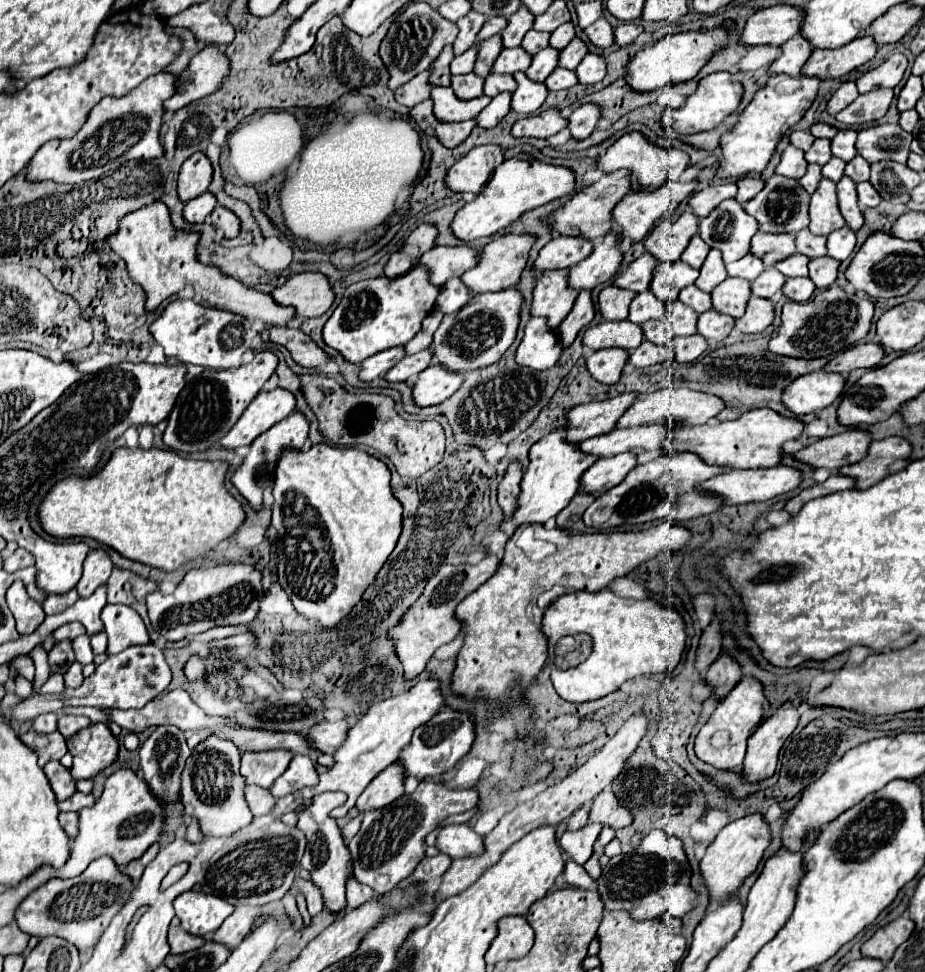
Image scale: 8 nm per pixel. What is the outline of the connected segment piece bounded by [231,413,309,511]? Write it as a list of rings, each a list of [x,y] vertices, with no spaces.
[[[291,413],[289,417],[285,417],[283,421],[279,421],[277,425],[273,425],[269,431],[265,431],[263,435],[259,435],[253,443],[251,443],[251,451],[247,453],[247,457],[243,459],[243,463],[235,469],[231,483],[233,487],[241,493],[243,499],[247,499],[249,507],[253,511],[261,509],[263,503],[263,493],[267,487],[273,487],[273,477],[275,477],[275,465],[281,457],[281,453],[285,449],[303,449],[305,441],[307,441],[307,429],[309,423],[301,413]]]

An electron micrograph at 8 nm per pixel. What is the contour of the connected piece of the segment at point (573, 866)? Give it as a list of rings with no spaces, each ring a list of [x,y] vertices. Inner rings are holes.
[[[567,861],[567,865],[565,865],[565,873],[563,873],[563,881],[565,881],[565,885],[571,885],[571,887],[587,887],[587,885],[591,885],[591,883],[595,883],[589,875],[587,875],[587,871],[583,869],[583,867],[579,867],[577,863],[569,863]]]

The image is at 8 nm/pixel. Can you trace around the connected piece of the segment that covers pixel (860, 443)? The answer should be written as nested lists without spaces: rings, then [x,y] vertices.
[[[847,429],[845,433],[825,437],[803,447],[801,451],[793,453],[793,459],[807,463],[811,467],[825,467],[833,471],[861,461],[867,455],[869,443],[871,443],[869,433],[859,429]]]

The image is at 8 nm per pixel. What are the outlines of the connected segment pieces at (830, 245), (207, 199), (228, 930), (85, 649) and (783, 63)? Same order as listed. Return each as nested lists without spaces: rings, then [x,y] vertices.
[[[847,227],[837,229],[827,237],[827,255],[837,261],[847,259],[853,253],[853,249],[855,249],[855,233]]]
[[[203,193],[203,195],[199,195],[199,197],[195,197],[195,199],[185,203],[185,207],[183,207],[183,219],[187,223],[203,223],[205,217],[215,209],[215,205],[217,205],[215,195]]]
[[[251,905],[237,907],[237,909],[225,919],[225,923],[223,923],[213,935],[207,937],[207,941],[221,943],[221,945],[225,945],[227,949],[235,949],[235,947],[245,939],[245,935],[249,933],[253,921],[255,921],[255,919],[261,919],[261,917],[263,917],[263,909],[261,909],[261,907],[251,907]]]
[[[81,635],[81,637],[73,639],[73,649],[75,649],[75,657],[81,665],[87,665],[87,663],[93,661],[93,649],[91,649],[91,643],[89,643],[87,635]]]
[[[801,35],[791,37],[787,43],[781,47],[781,55],[769,65],[769,75],[779,75],[785,73],[789,77],[797,77],[801,73],[801,67],[811,55],[811,45]]]

